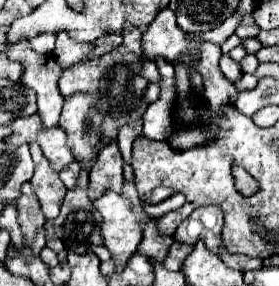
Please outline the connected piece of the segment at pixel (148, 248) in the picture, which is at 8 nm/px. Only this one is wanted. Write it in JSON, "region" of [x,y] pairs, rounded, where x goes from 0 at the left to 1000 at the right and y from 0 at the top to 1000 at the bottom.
{"region":[[[509,748],[509,846],[495,860],[495,881],[581,916],[609,874],[609,860],[624,853],[624,832],[609,825],[581,825],[552,783],[552,769],[530,769],[523,748]]]}

